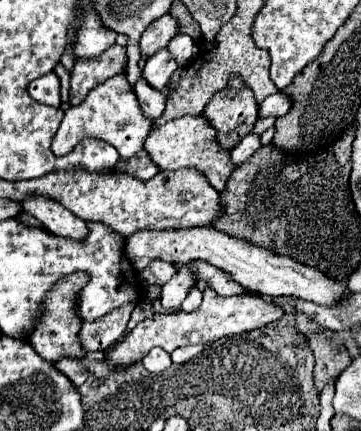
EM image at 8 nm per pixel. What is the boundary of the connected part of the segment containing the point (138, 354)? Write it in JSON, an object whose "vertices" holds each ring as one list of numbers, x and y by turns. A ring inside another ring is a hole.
{"vertices":[[212,288,204,290,204,298,198,310,194,312,174,312,174,314,154,314,152,318,146,318,140,322,106,358,112,366,128,366,138,360,142,360,154,346,164,348,166,352,174,352,176,348,190,346,190,344,208,344,218,338,250,332,254,328,262,328,274,320,278,320,284,314,282,308,270,304,268,300,248,294,248,296,230,296,222,298]]}

